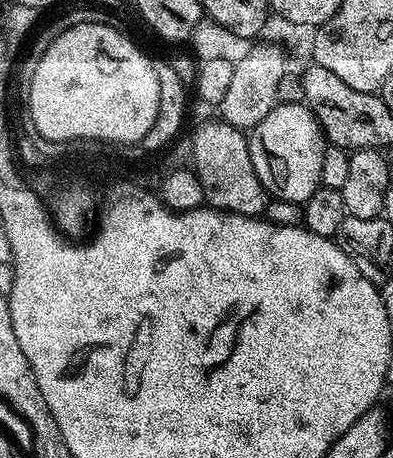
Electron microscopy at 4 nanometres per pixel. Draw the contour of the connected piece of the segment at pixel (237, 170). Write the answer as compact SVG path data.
M214 119L197 129L193 137L193 162L191 168L196 173L199 183L203 187L205 205L222 213L238 213L244 217L261 217L266 205L271 198L266 193L263 183L259 183L259 175L255 175L255 163L251 163L251 151L249 150L248 136L242 130L228 125L226 121Z

